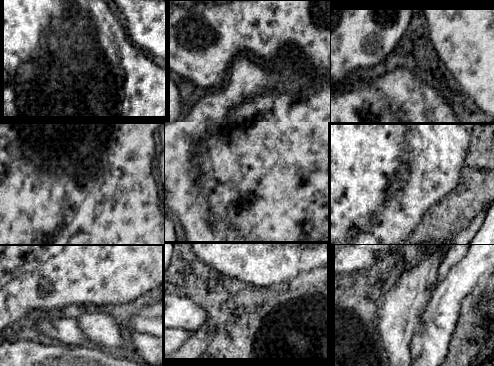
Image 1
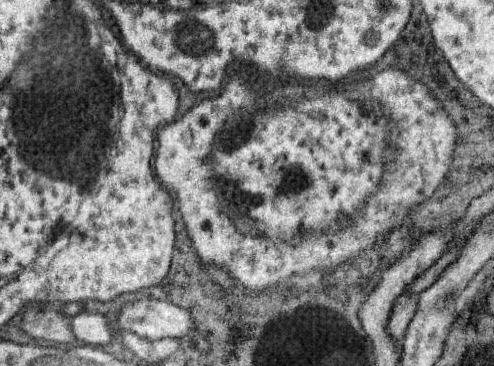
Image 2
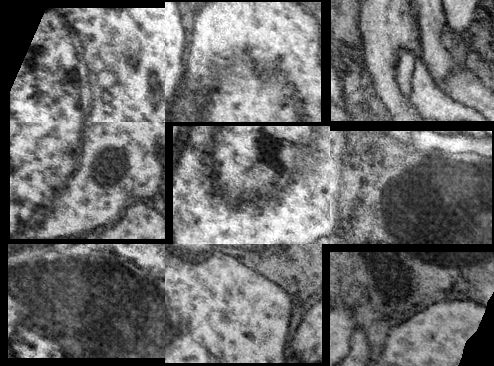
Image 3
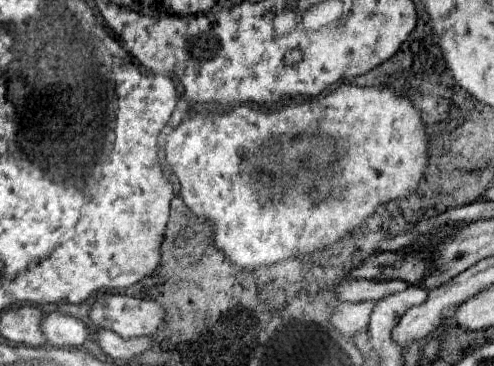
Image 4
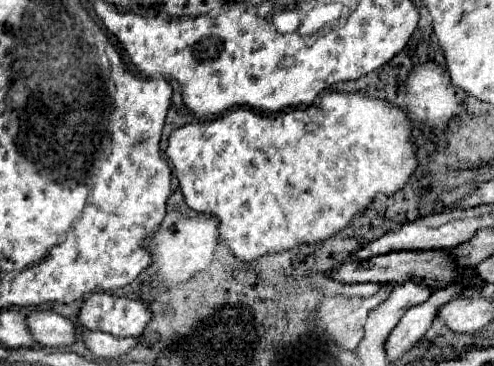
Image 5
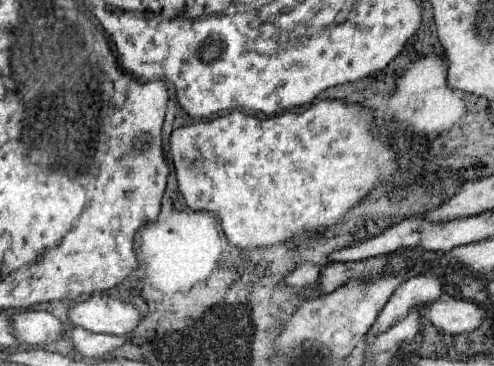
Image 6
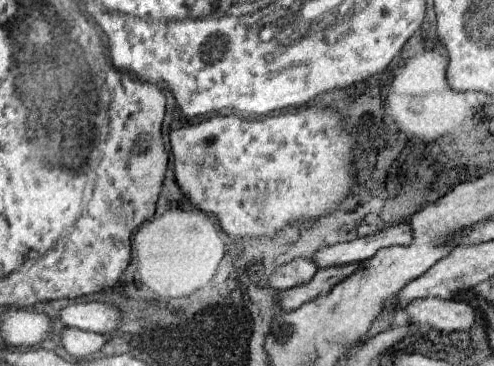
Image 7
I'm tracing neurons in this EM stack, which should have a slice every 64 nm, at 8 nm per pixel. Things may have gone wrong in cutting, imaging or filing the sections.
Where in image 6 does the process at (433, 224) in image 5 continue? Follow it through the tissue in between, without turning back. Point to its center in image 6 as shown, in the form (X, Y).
(412, 233)

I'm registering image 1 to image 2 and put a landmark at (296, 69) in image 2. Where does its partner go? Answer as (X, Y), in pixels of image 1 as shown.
(301, 70)

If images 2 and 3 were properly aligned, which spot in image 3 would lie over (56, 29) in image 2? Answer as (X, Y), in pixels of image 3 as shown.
(37, 288)

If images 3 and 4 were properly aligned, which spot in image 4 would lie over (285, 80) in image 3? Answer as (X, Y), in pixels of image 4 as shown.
(361, 184)

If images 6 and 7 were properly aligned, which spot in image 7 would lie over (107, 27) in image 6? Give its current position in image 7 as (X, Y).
(107, 27)

